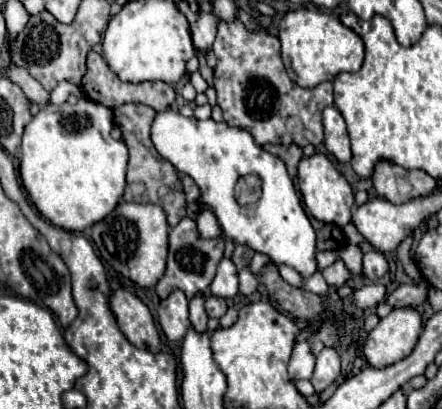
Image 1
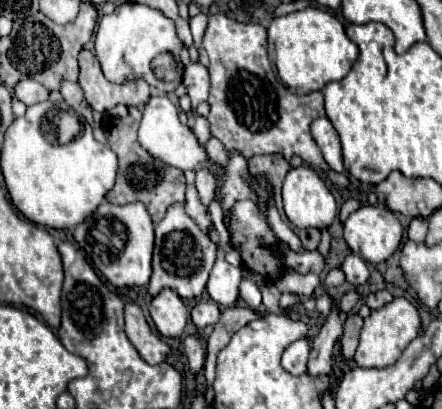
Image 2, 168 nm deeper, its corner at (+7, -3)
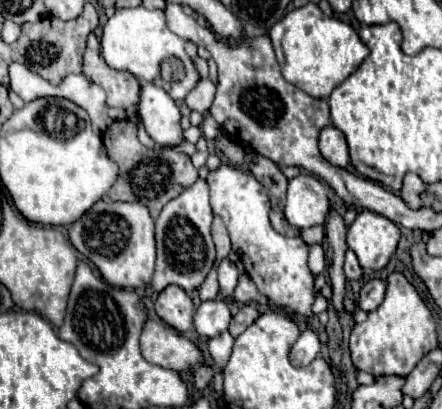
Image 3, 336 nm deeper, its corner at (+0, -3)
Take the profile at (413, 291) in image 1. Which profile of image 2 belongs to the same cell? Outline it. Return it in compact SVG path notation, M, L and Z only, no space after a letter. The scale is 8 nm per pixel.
M379 290L379 292L369 294L369 296L367 296L367 300L365 300L365 304L367 304L371 310L377 310L377 308L385 306L385 304L387 304L387 302L391 302L391 300L393 300L393 296L391 296L387 290Z

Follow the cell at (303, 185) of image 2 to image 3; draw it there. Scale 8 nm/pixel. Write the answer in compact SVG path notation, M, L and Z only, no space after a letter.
M300 174L290 180L286 196L286 220L296 228L324 224L330 212L328 188L312 174Z

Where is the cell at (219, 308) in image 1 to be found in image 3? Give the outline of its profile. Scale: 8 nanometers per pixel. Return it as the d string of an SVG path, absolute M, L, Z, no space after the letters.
M216 298L216 300L200 304L200 308L194 314L194 326L200 336L212 338L228 330L230 318L232 316L230 316L228 304L222 298Z

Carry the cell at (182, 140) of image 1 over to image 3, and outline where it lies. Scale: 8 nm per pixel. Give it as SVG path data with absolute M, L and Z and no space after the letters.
M142 84L138 112L144 120L148 136L164 148L174 148L184 144L184 130L180 126L180 110L176 102L158 86Z

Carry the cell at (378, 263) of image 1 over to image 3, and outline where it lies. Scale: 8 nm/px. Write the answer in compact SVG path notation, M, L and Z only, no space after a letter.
M352 250L346 252L346 262L344 262L344 274L348 280L360 280L364 276L364 270Z

